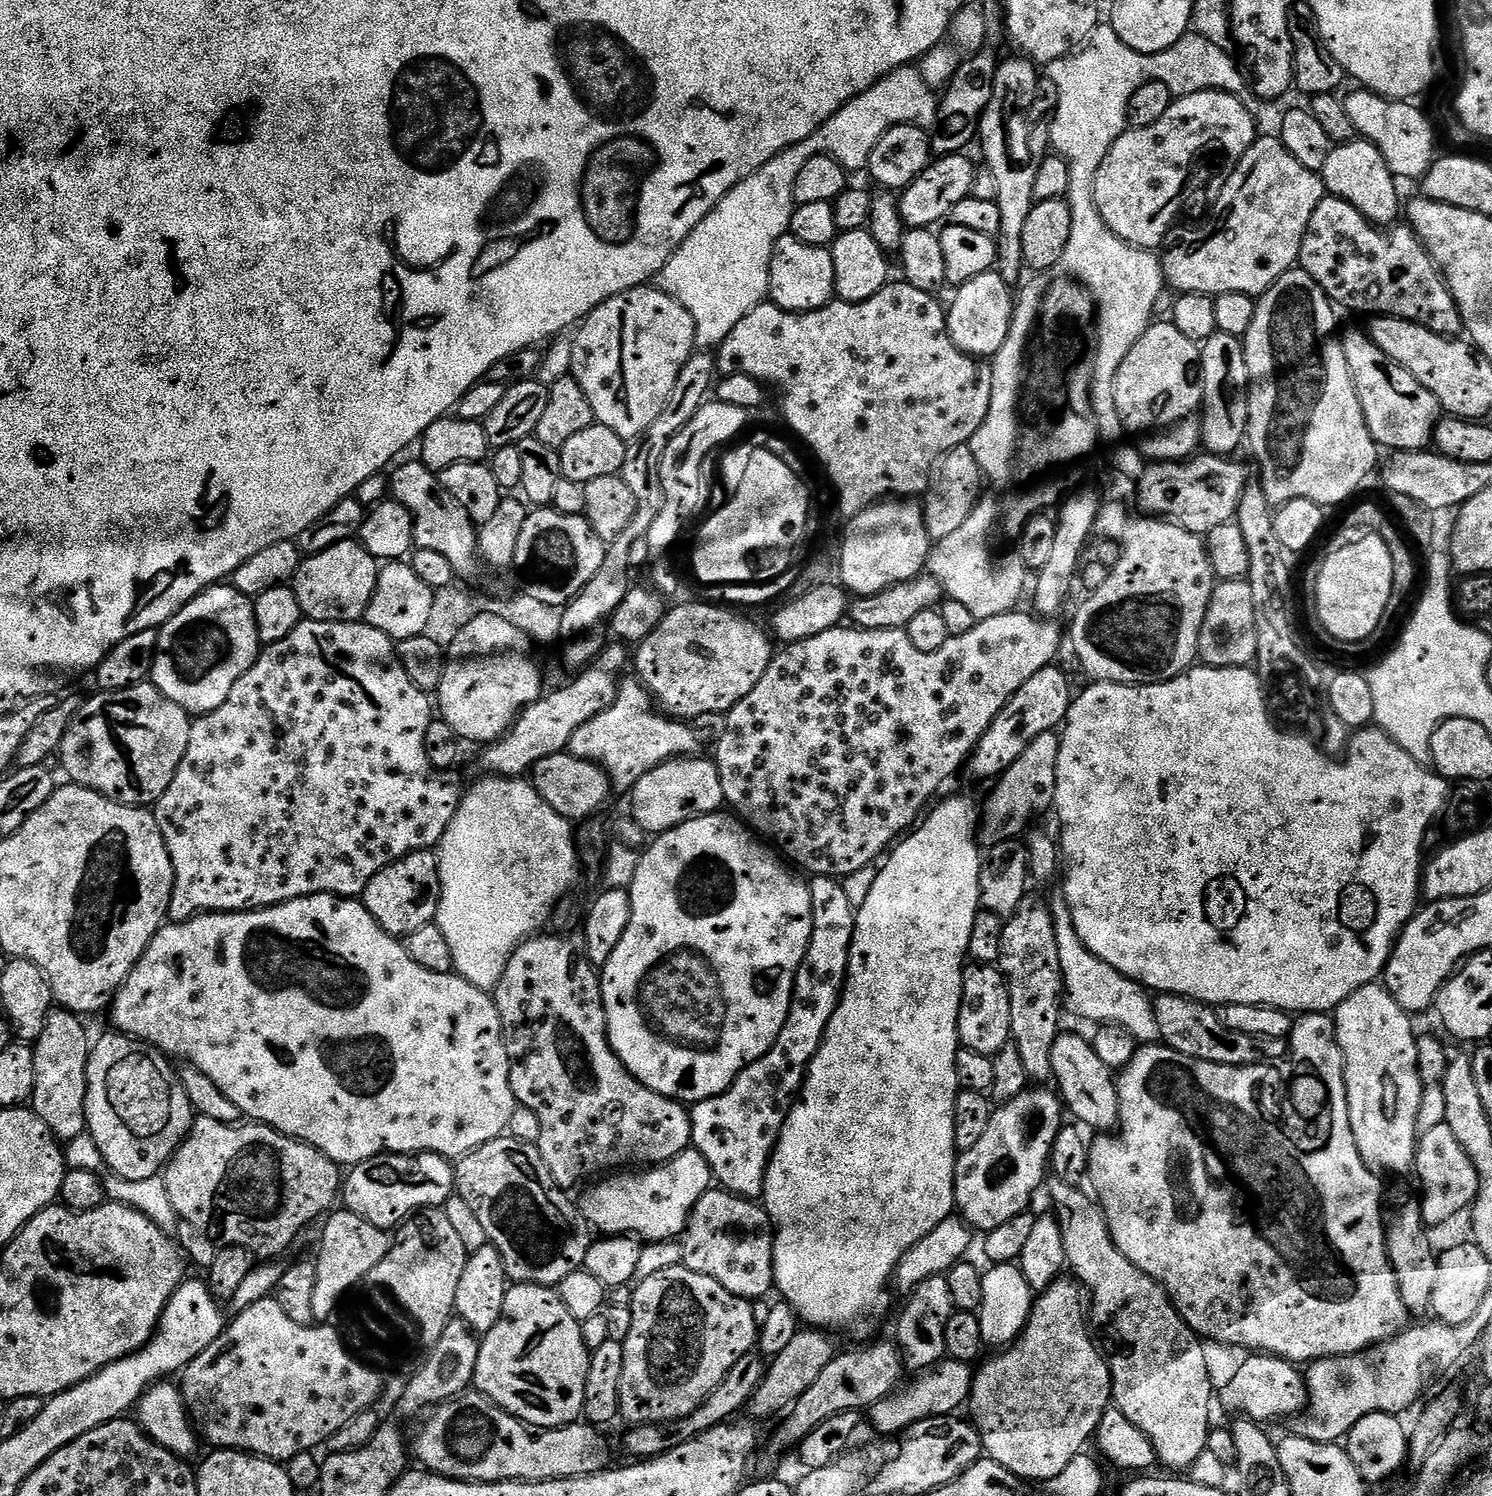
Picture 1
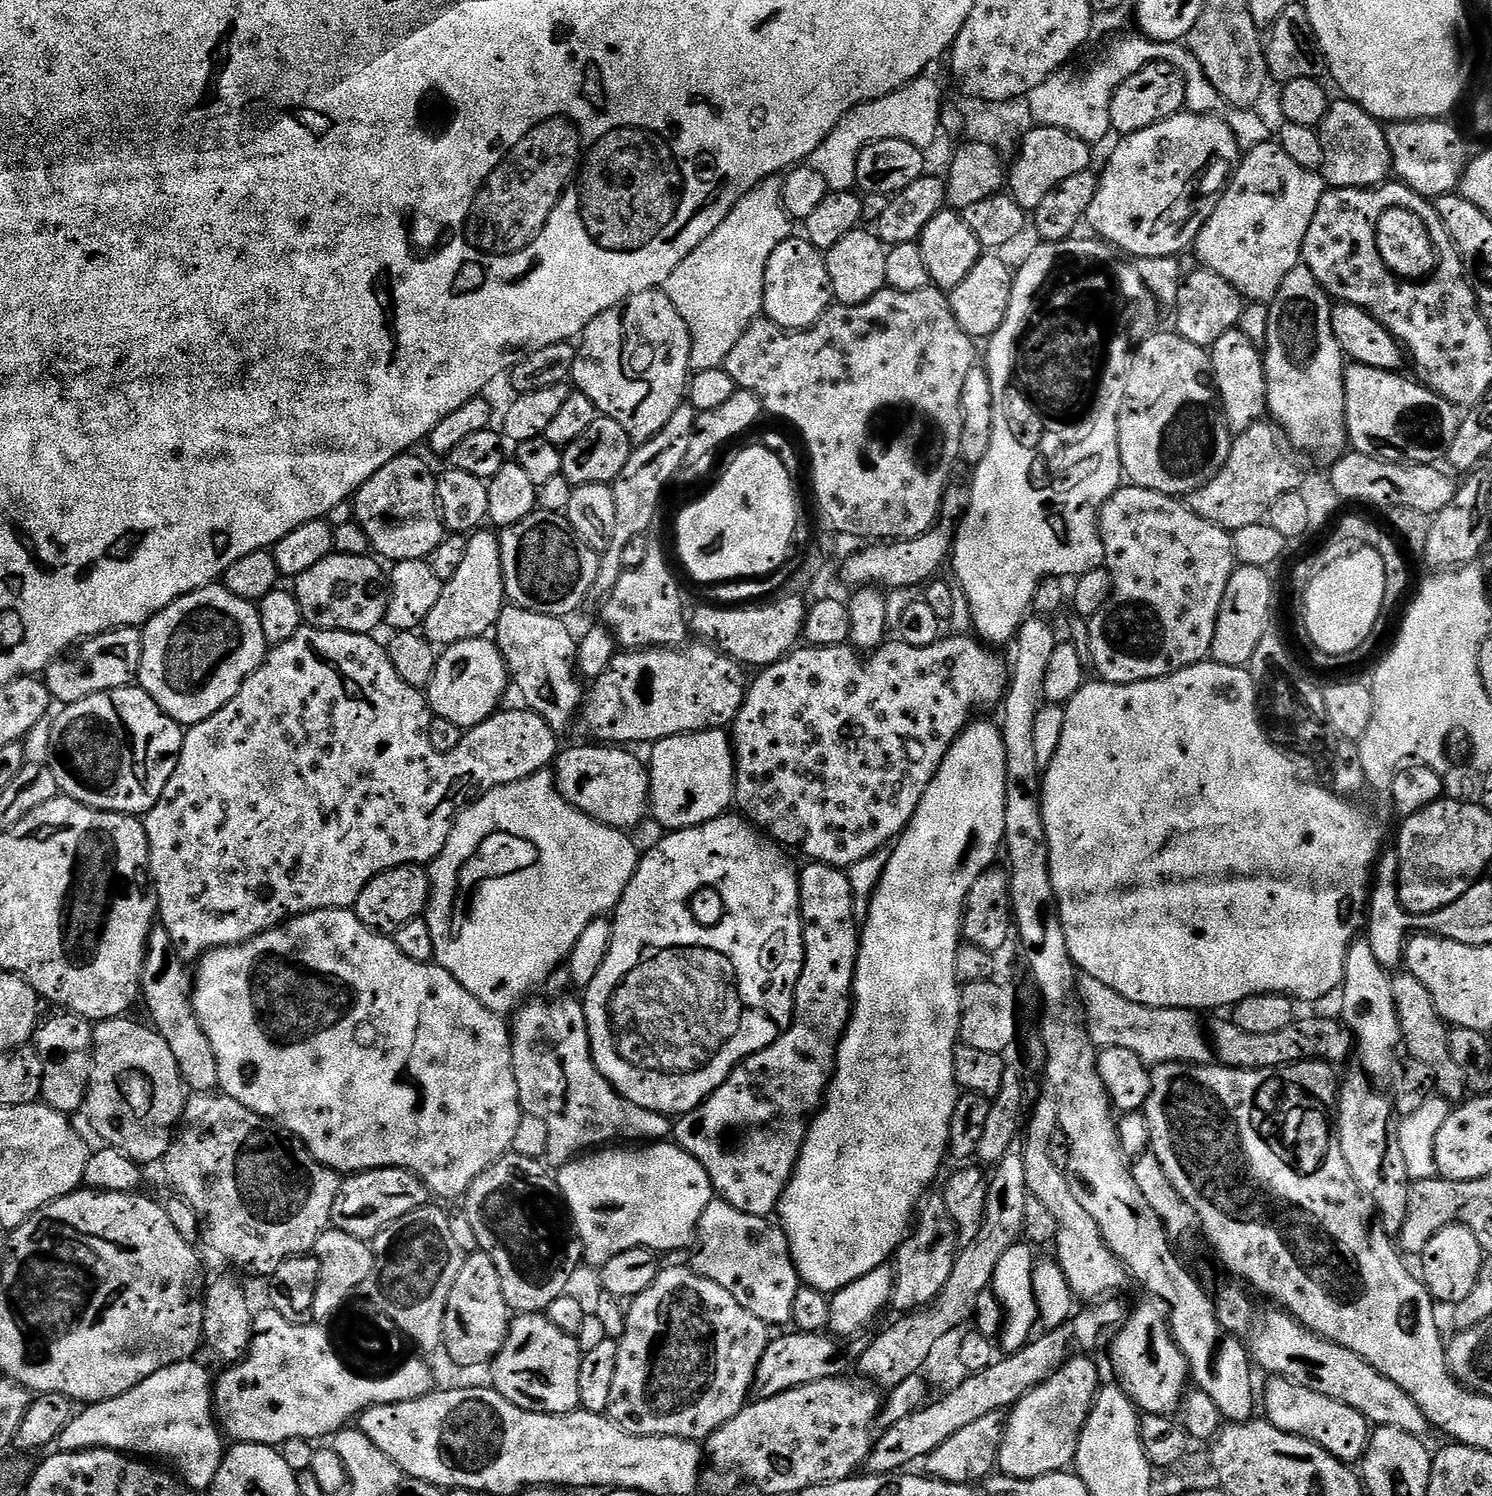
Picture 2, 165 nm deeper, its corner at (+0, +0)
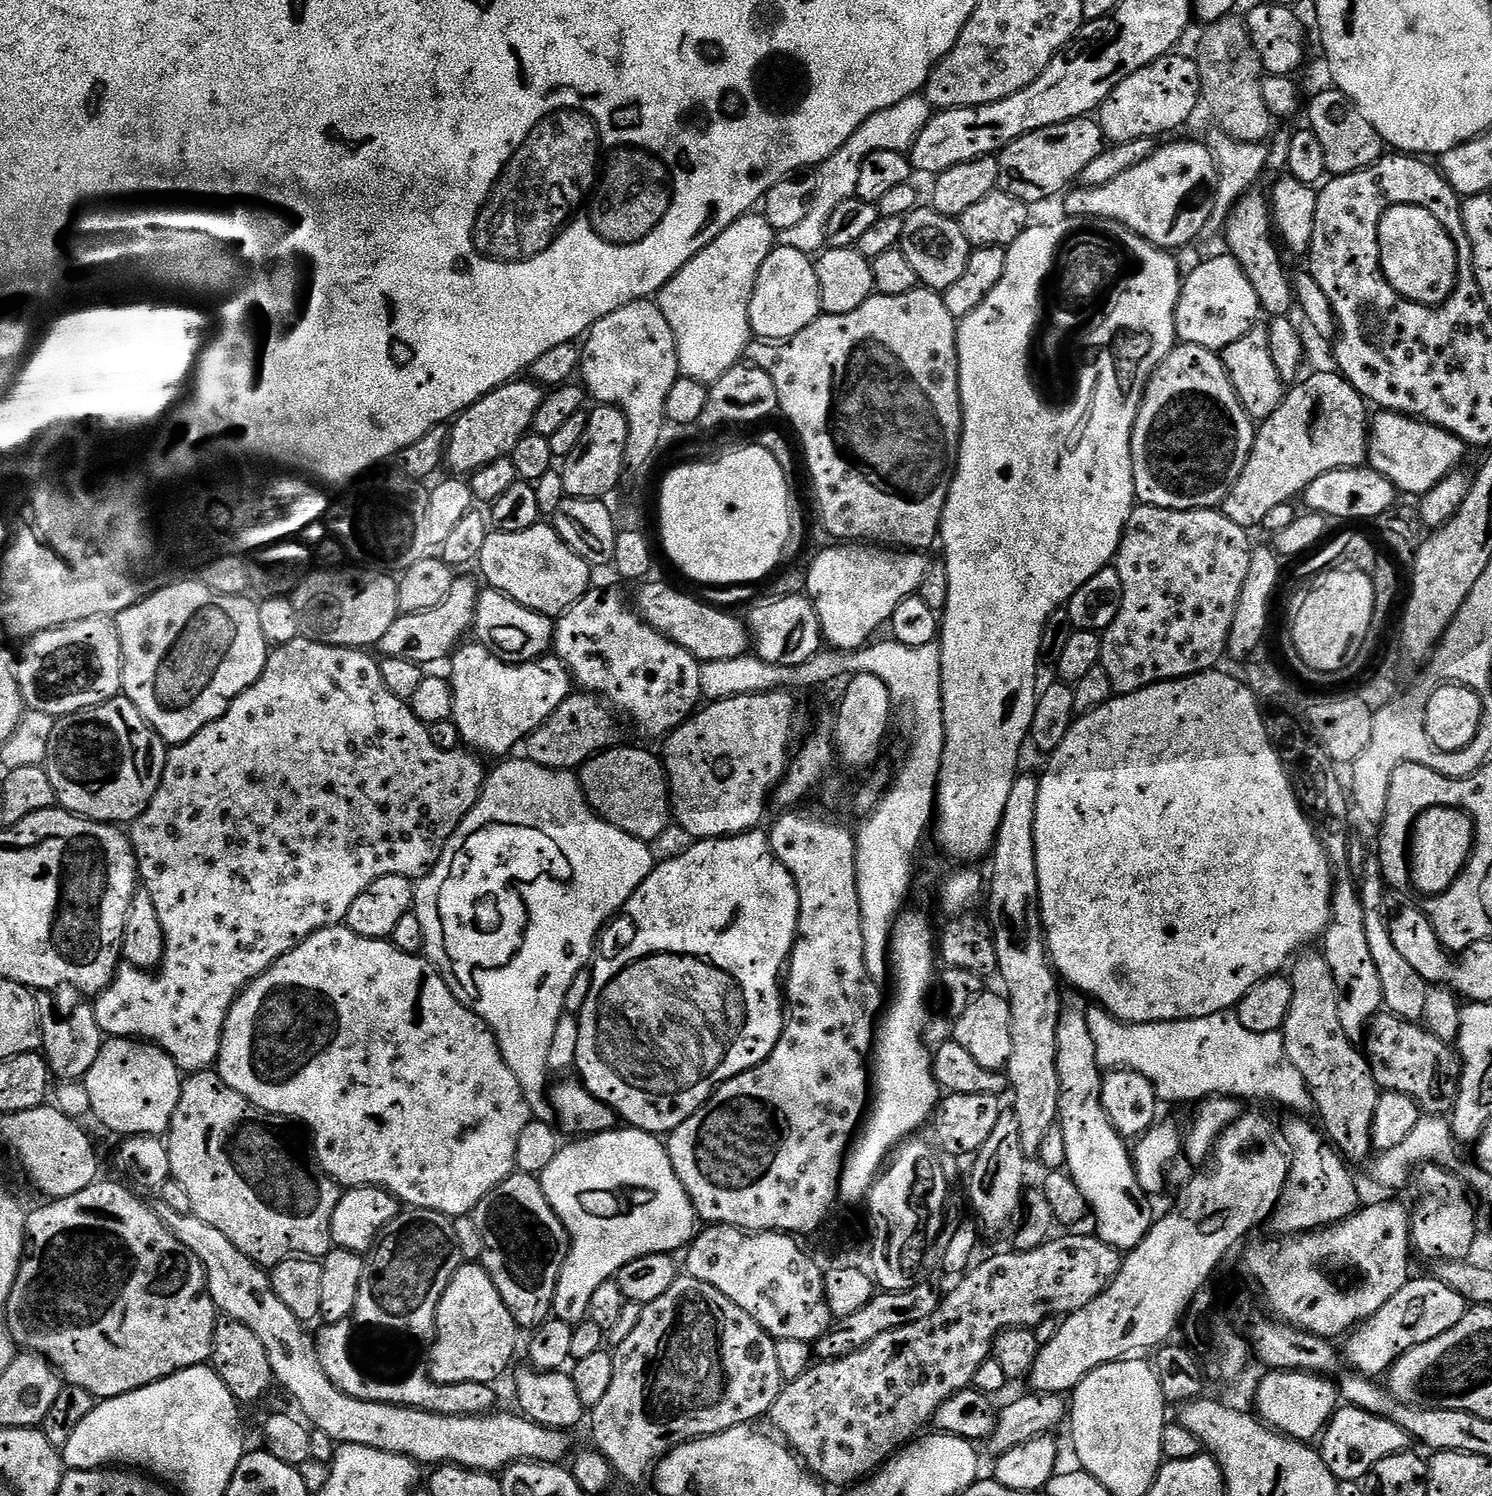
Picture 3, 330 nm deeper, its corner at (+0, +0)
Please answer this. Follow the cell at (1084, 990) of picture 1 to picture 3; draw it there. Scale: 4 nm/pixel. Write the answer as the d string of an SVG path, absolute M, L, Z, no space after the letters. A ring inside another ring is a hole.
M1099 1006L1088 1008L1090 1038L1094 1038L1094 1050L1098 1054L1101 1069L1125 1068L1142 1074L1154 1086L1157 1101L1168 1104L1184 1104L1187 1100L1199 1102L1210 1096L1230 1096L1241 1102L1247 1100L1273 1100L1284 1108L1293 1108L1293 1113L1308 1118L1316 1112L1314 1098L1308 1093L1302 1074L1290 1062L1286 1054L1283 1031L1270 1034L1254 1034L1246 1030L1229 1010L1218 1014L1206 1014L1206 1018L1190 1018L1174 1022L1154 1022L1153 1024L1128 1024L1119 1020Z

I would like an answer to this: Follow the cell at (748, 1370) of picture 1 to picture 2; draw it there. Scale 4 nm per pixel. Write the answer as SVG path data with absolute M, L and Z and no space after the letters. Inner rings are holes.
M789 1332L789 1336L769 1339L768 1348L762 1354L762 1362L758 1362L758 1370L754 1374L750 1393L752 1400L774 1398L774 1394L801 1388L810 1382L839 1380L851 1373L848 1372L851 1368L853 1371L854 1366L859 1365L862 1354L870 1343L869 1337L864 1334L848 1339L818 1332Z

